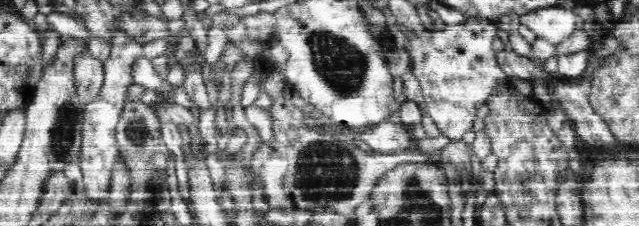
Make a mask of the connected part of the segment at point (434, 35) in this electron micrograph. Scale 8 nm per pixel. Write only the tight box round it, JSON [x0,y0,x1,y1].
[404,19,508,140]

